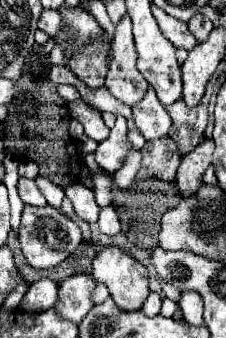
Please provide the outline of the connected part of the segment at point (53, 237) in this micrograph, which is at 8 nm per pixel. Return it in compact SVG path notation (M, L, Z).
M25 206L23 208L21 226L19 226L19 244L21 244L25 260L33 268L53 268L61 264L79 248L81 242L83 238L81 238L79 226L73 220L69 220L65 214L61 214L61 210L53 206L45 206L45 208Z

